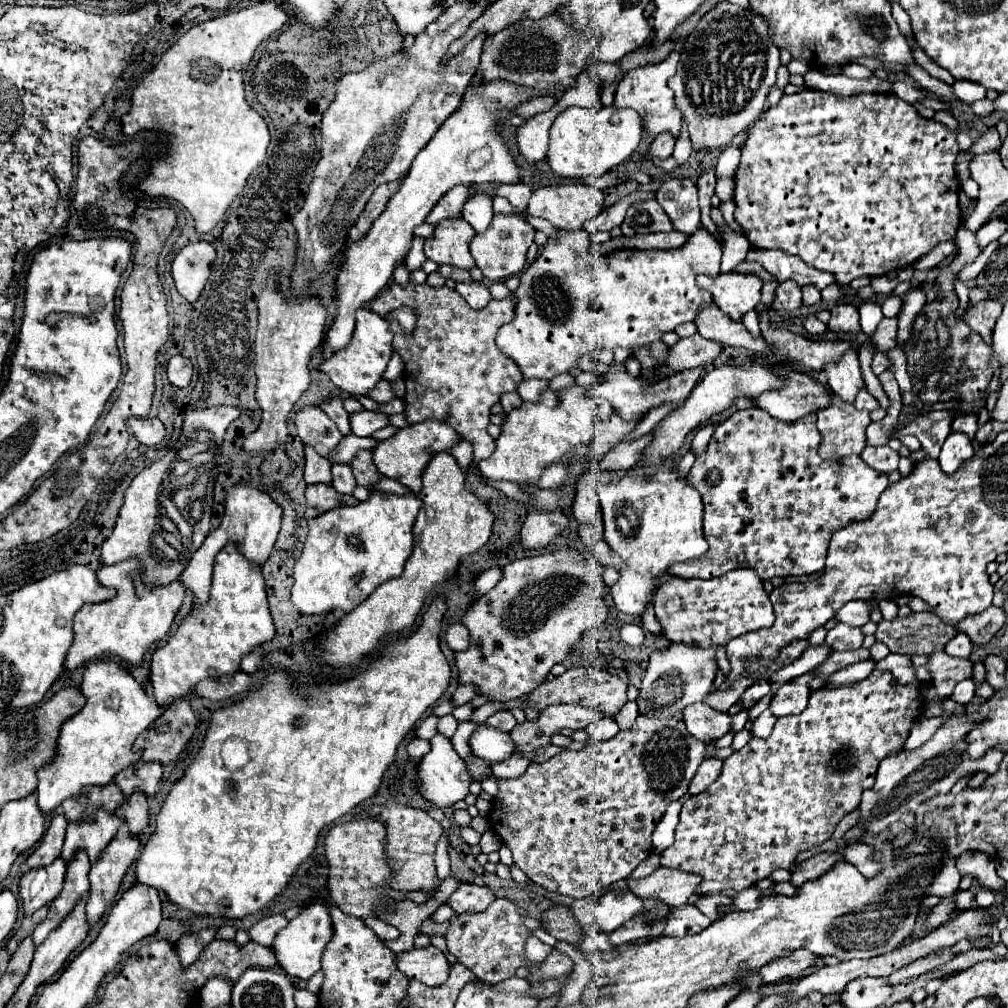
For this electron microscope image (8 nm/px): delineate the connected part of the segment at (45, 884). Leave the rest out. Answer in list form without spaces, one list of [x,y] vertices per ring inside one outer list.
[[[56,858],[50,866],[28,870],[20,880],[20,898],[24,912],[36,912],[38,908],[50,904],[64,886],[66,864],[62,858]]]

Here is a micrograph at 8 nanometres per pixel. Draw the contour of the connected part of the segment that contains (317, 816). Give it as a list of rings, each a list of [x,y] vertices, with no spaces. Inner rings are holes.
[[[436,598],[432,602],[432,606],[424,612],[422,624],[420,628],[408,636],[402,638],[390,646],[386,646],[386,650],[382,652],[382,656],[368,666],[366,672],[358,674],[352,680],[340,682],[340,684],[322,684],[318,688],[294,688],[290,682],[290,674],[286,670],[278,670],[278,668],[268,668],[266,670],[266,684],[262,688],[254,688],[250,690],[248,698],[230,706],[230,708],[222,708],[216,710],[212,714],[212,722],[210,722],[210,730],[204,738],[204,746],[202,750],[196,754],[194,762],[188,766],[186,774],[182,780],[178,780],[170,794],[164,800],[164,806],[160,810],[160,814],[156,816],[156,832],[150,836],[144,854],[140,856],[140,860],[136,862],[136,882],[140,884],[148,884],[156,890],[162,890],[166,894],[166,898],[170,902],[174,902],[178,908],[186,908],[192,914],[210,914],[210,916],[220,916],[220,918],[244,918],[250,914],[260,912],[264,906],[268,906],[278,894],[282,894],[290,882],[290,878],[294,876],[294,872],[300,868],[300,864],[310,858],[310,854],[318,848],[318,838],[320,832],[336,822],[338,818],[346,816],[352,808],[356,808],[362,800],[372,798],[384,778],[384,772],[388,770],[388,766],[396,760],[396,748],[398,744],[404,740],[404,736],[412,730],[412,726],[422,718],[422,714],[428,710],[428,706],[432,706],[448,688],[450,682],[450,666],[440,650],[440,642],[438,642],[438,634],[440,634],[440,620],[446,612],[446,604],[444,598]],[[230,736],[238,736],[242,740],[248,740],[250,744],[250,764],[246,764],[242,770],[228,770],[220,758],[220,744],[224,740],[228,740]]]

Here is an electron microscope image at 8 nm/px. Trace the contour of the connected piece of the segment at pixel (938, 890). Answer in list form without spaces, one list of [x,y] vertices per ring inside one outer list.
[[[946,856],[944,858],[944,866],[942,866],[942,872],[934,878],[932,886],[928,888],[930,894],[936,894],[936,896],[952,896],[956,890],[958,890],[958,884],[960,884],[960,874],[954,866],[954,858]]]

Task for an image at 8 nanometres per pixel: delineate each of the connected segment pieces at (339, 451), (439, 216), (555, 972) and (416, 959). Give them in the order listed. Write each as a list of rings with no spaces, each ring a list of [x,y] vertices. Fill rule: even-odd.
[[[350,434],[340,440],[340,444],[336,446],[336,452],[332,452],[332,458],[350,464],[350,460],[354,458],[354,454],[358,454],[358,450],[374,450],[376,444],[378,444],[378,440],[374,440],[374,438],[358,438],[358,436]]]
[[[466,184],[454,186],[452,190],[448,190],[438,200],[438,204],[428,214],[426,222],[430,226],[438,226],[442,220],[458,220],[458,218],[462,218],[462,208],[464,208],[468,196],[470,196],[470,186],[466,186]]]
[[[554,950],[542,964],[530,966],[530,976],[526,980],[538,982],[538,980],[548,980],[548,978],[560,978],[564,974],[570,974],[572,966],[574,966],[574,962],[568,956]]]
[[[434,946],[398,954],[398,968],[410,980],[418,980],[426,986],[440,986],[450,976],[450,964],[446,956]]]

